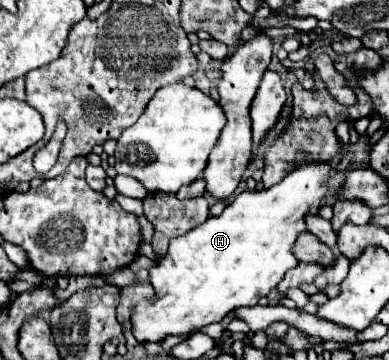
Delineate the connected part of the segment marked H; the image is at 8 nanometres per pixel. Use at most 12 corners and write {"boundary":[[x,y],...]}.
{"boundary":[[299,160],[169,244],[137,342],[255,306],[299,262],[333,168]]}

